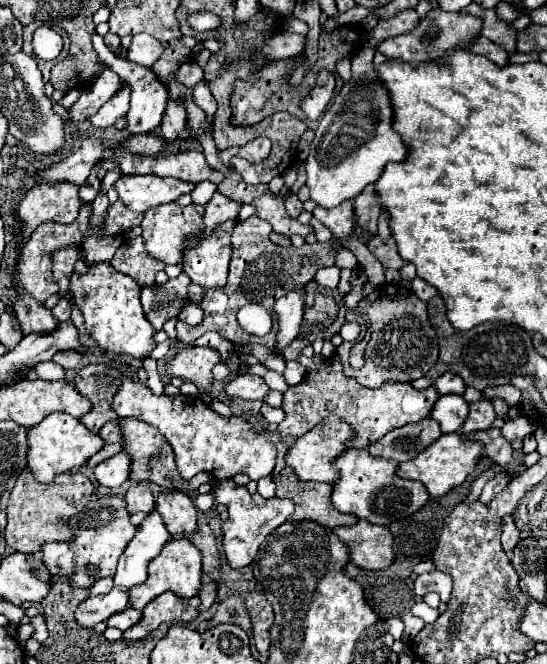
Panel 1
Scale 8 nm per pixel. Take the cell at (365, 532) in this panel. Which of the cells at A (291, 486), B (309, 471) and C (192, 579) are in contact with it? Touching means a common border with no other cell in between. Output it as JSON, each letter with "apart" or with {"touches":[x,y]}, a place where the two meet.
{"A":{"touches":[345,525]},"B":"apart","C":"apart"}

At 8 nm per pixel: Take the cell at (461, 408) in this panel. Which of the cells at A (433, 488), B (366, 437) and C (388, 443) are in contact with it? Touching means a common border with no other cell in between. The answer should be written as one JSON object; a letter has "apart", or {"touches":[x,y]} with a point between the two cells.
{"A":{"touches":[451,432]},"B":{"touches":[432,406]},"C":{"touches":[437,424]}}

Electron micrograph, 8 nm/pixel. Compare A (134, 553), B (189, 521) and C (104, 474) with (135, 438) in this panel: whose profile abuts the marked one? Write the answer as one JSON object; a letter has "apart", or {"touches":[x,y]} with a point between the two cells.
{"A":"apart","B":{"touches":[175,489]},"C":{"touches":[130,461]}}

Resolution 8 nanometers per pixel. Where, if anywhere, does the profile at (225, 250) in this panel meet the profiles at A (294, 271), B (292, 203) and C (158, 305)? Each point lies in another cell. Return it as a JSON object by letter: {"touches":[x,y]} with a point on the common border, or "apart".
{"A":{"touches":[226,278]},"B":"apart","C":{"touches":[187,275]}}

